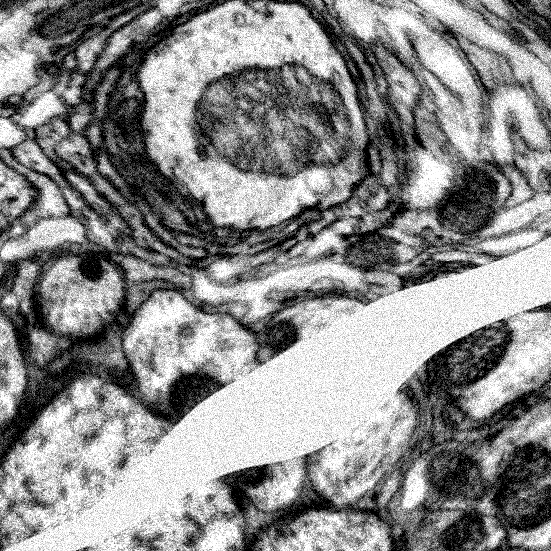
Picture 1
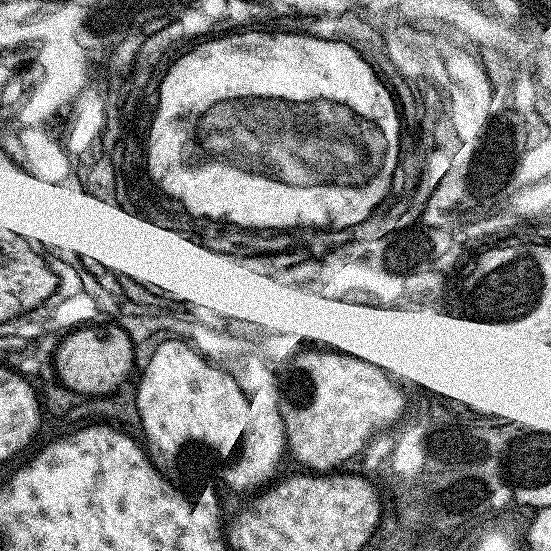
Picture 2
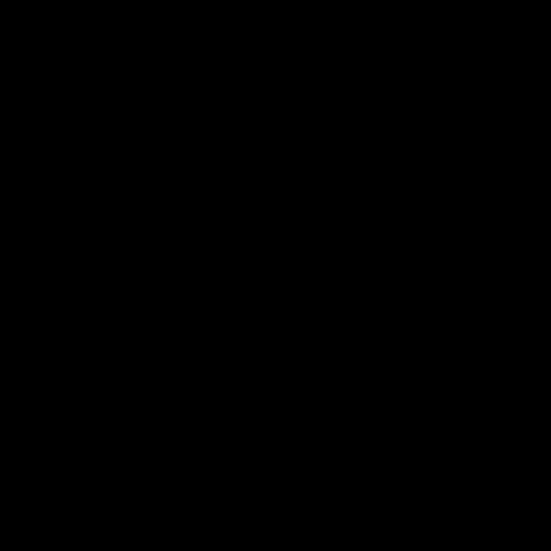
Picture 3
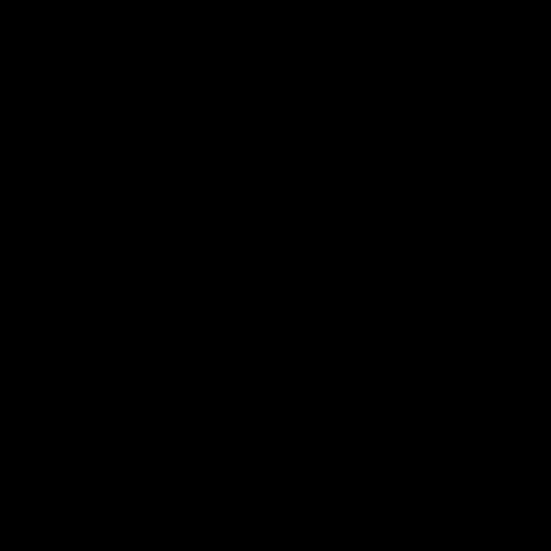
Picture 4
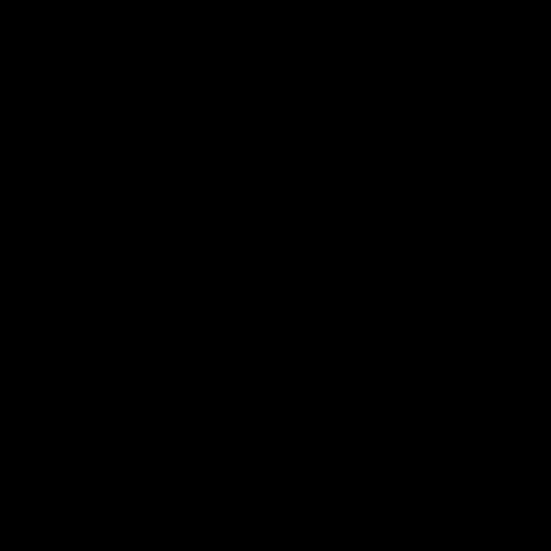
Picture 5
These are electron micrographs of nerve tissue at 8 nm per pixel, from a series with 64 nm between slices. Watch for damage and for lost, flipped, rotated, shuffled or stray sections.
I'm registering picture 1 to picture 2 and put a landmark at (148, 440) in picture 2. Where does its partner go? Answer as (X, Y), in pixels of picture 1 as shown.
(138, 383)

